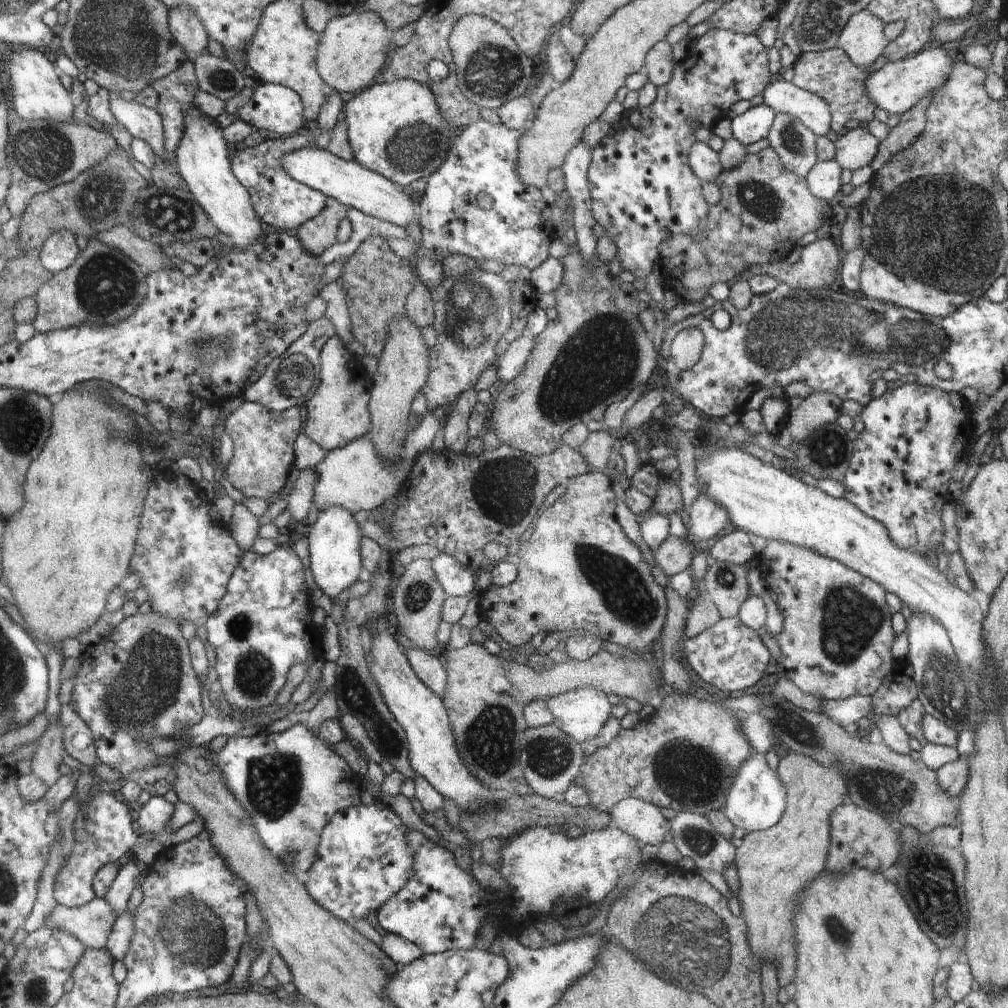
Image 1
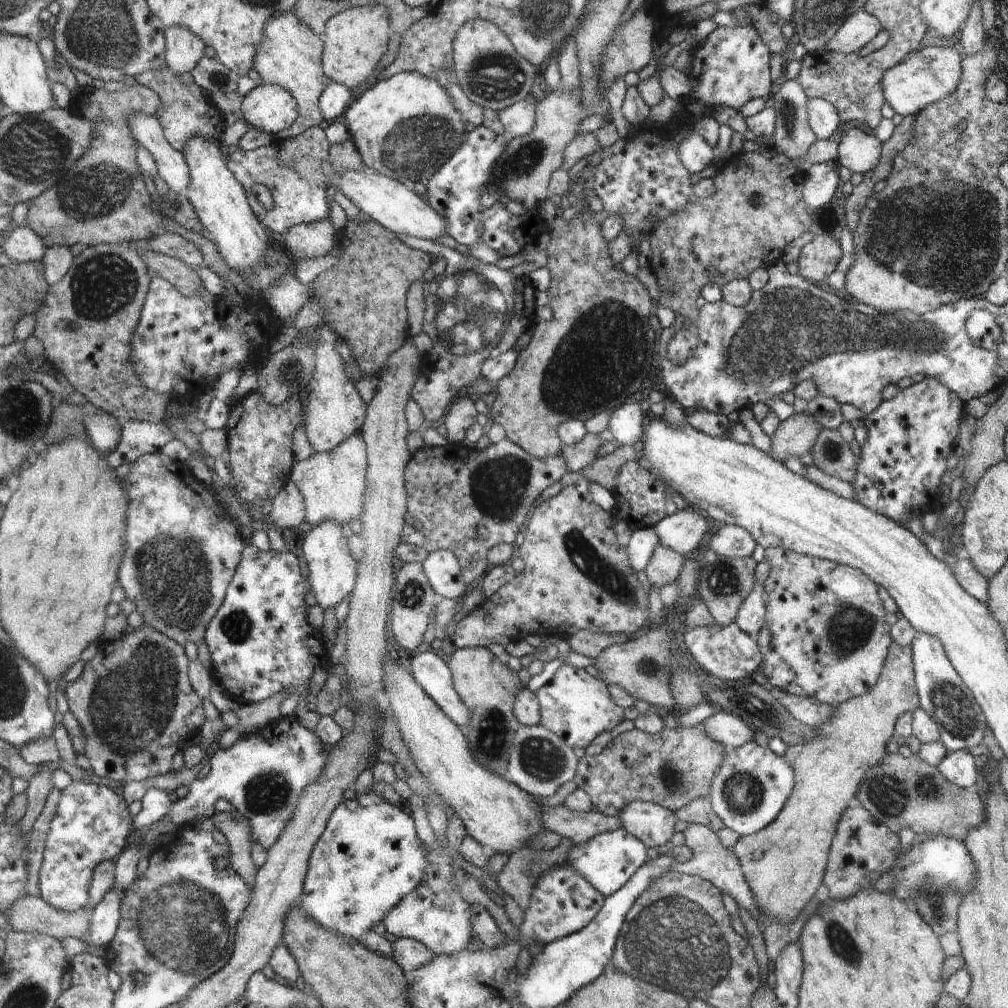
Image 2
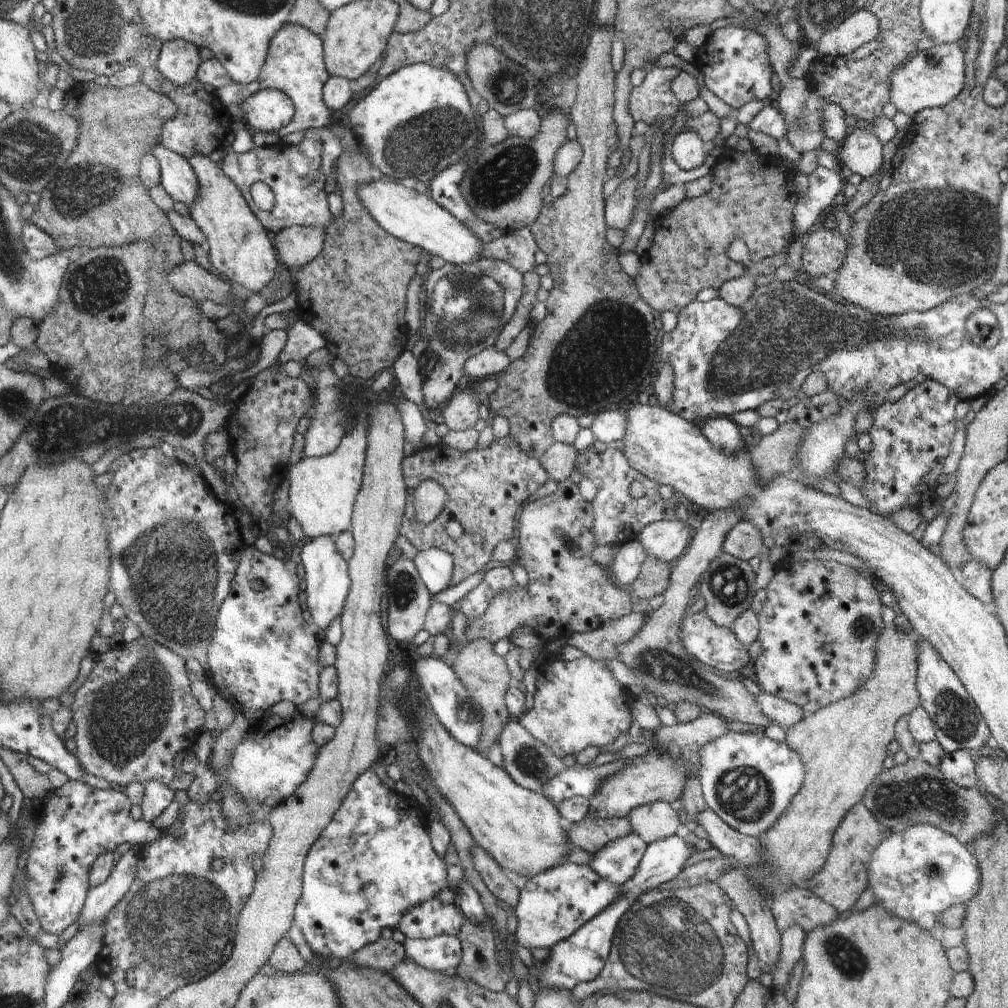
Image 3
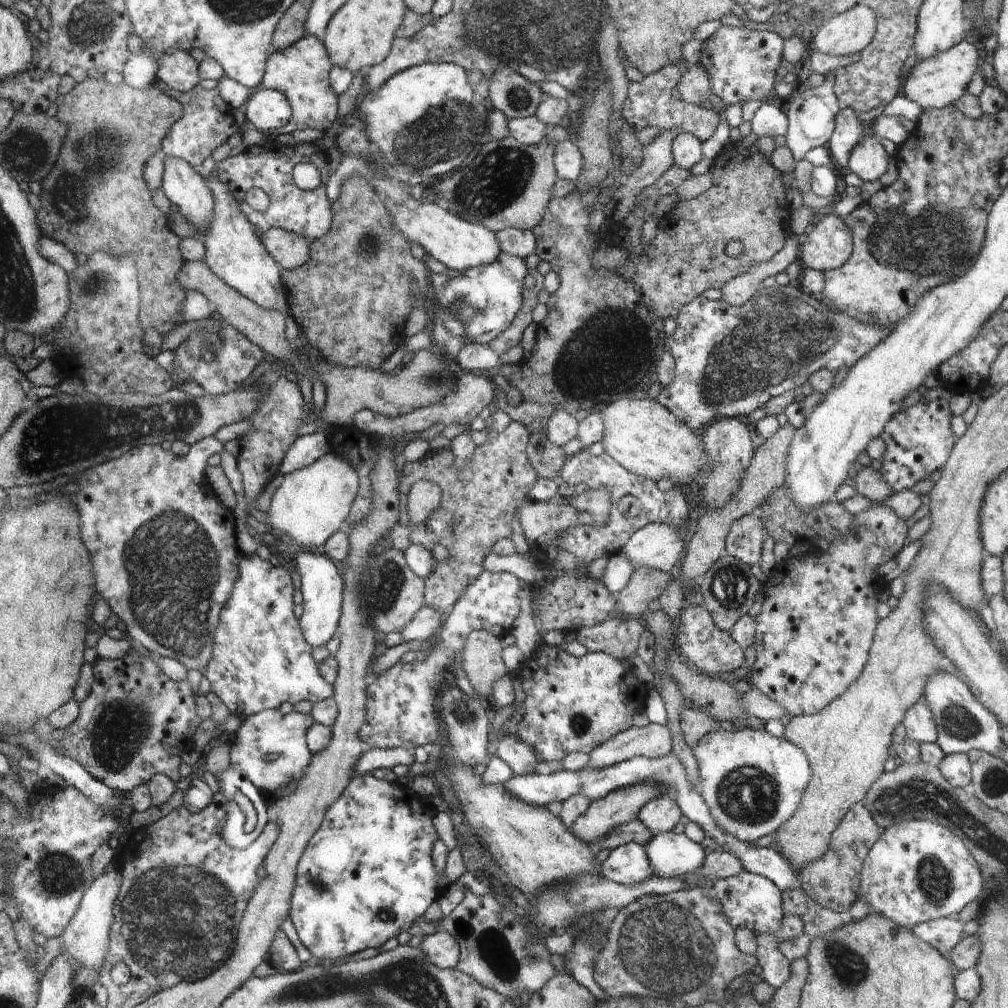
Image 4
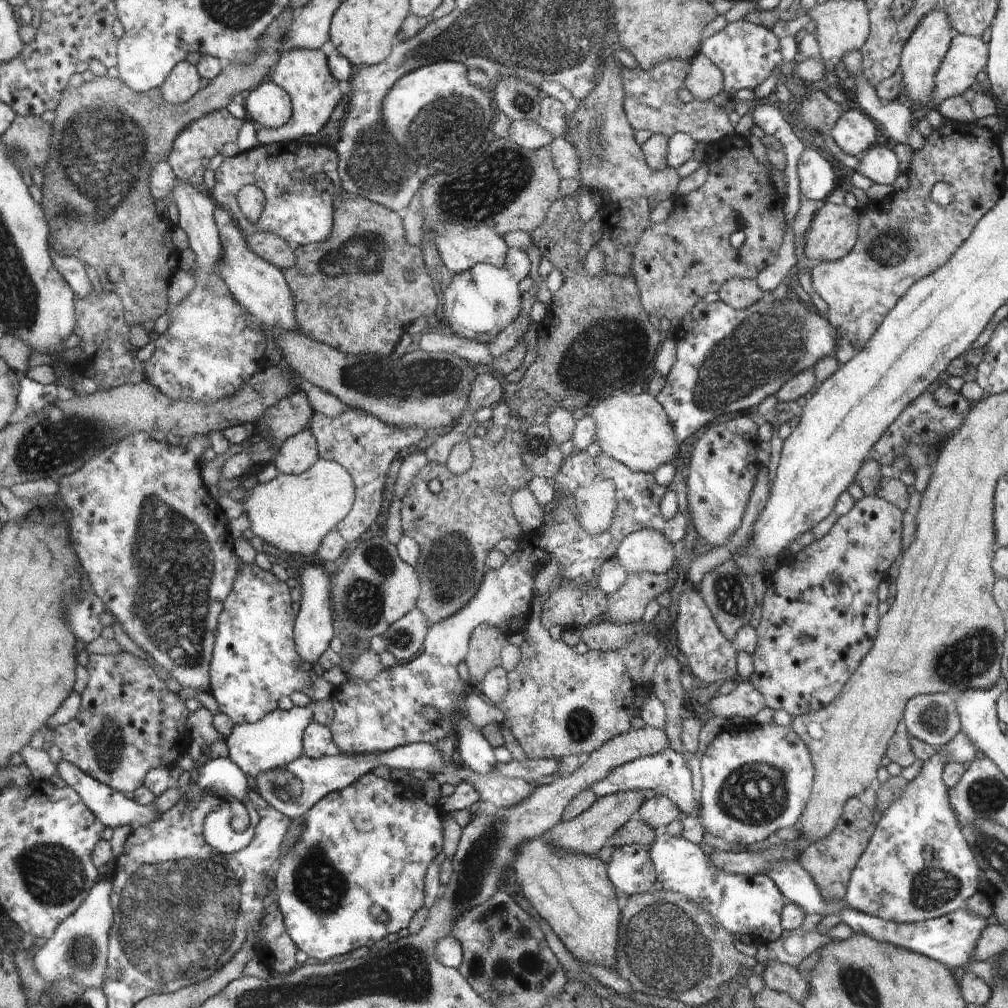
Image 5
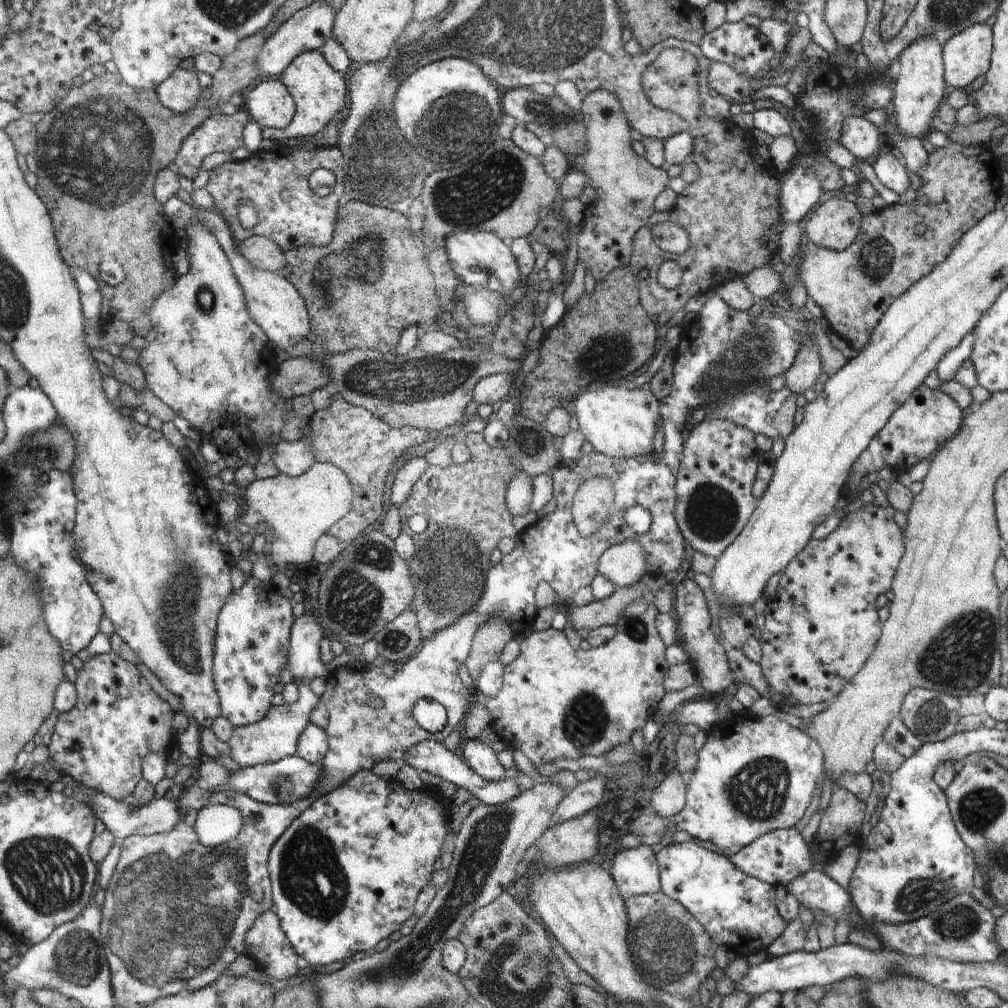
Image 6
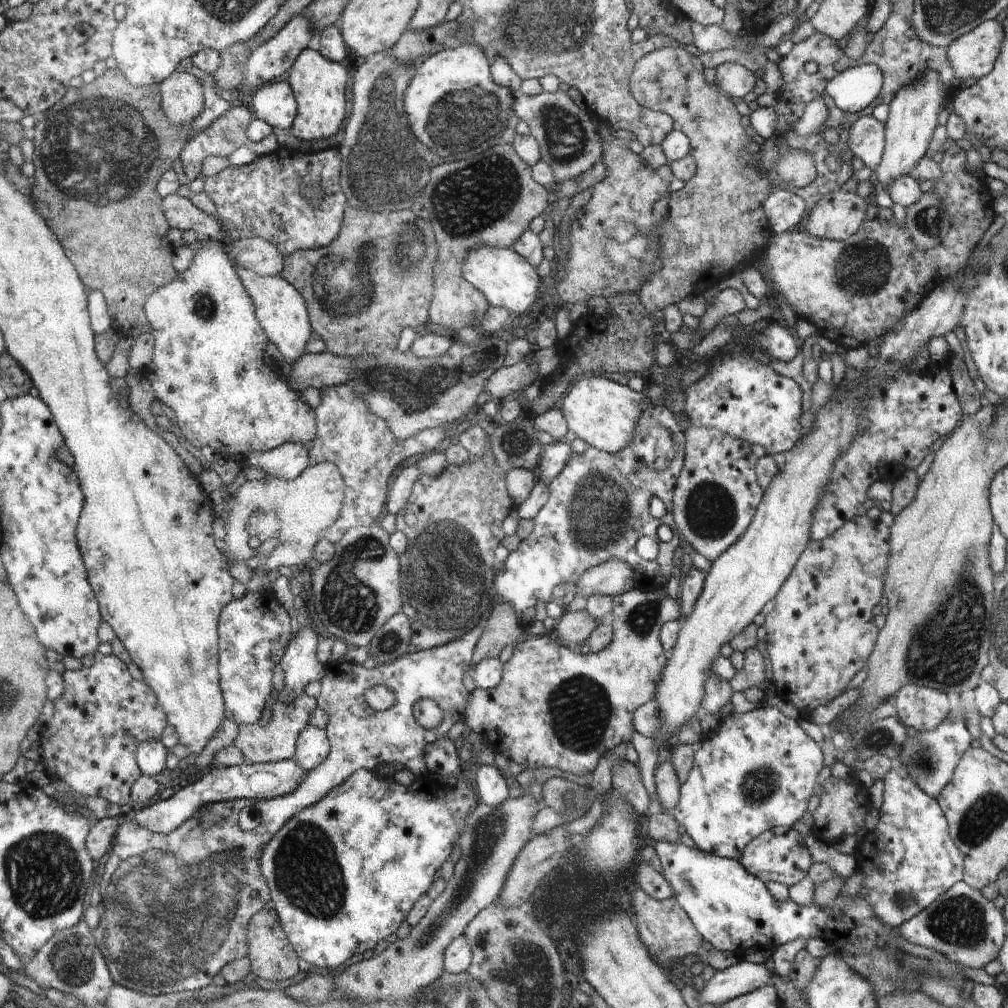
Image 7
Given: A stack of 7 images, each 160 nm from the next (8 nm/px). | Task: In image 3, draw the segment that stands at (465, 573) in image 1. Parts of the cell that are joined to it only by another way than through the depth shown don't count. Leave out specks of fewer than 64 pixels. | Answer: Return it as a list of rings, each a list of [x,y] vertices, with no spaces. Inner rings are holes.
[[[438,548],[420,551],[414,556],[413,564],[426,588],[434,595],[450,587],[454,564],[448,552]]]

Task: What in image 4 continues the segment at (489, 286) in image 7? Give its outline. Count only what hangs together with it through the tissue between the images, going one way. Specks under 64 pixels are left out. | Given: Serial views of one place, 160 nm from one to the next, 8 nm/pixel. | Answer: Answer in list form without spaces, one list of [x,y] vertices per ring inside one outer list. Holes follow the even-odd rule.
[[[412,196],[406,197],[402,204],[390,207],[390,216],[406,240],[424,248],[426,253],[441,261],[448,269],[466,271],[478,265],[492,263],[501,254],[495,233],[483,225],[471,223],[448,212],[438,206],[432,198],[416,200]]]

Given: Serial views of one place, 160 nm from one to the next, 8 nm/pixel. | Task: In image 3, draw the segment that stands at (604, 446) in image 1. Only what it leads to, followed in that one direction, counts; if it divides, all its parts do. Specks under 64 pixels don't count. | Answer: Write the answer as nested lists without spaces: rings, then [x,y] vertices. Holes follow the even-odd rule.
[[[555,441],[539,459],[549,478],[559,483],[567,480],[576,466],[577,450],[574,445]]]

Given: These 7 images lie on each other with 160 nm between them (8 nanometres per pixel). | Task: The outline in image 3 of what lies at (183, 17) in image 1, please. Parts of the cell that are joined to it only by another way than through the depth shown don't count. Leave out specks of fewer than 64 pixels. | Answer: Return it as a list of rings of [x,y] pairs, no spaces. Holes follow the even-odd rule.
[[[173,39],[161,46],[157,68],[162,77],[178,86],[193,83],[200,65],[200,54],[196,45],[189,41]]]

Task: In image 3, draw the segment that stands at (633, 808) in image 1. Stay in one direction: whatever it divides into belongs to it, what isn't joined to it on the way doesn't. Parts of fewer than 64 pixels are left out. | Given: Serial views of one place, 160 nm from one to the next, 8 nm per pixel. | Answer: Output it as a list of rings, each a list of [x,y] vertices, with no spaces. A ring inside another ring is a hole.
[[[663,801],[638,807],[627,817],[633,832],[647,845],[683,832],[677,812],[669,803]]]

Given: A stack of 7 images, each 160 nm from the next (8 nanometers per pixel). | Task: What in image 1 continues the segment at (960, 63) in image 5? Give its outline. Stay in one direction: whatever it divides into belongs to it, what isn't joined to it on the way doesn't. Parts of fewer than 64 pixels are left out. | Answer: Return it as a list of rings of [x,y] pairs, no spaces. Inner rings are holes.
[[[934,45],[931,48],[922,49],[916,56],[899,61],[880,62],[865,80],[867,95],[874,101],[874,104],[890,114],[904,115],[915,104],[918,104],[930,91],[938,90],[946,76],[944,70],[950,66],[950,58],[946,56],[940,46]]]

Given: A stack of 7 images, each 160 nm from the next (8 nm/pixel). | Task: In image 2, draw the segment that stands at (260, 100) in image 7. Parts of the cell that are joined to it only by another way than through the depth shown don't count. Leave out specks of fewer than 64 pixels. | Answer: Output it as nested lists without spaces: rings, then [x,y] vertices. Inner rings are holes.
[[[262,83],[242,97],[241,114],[249,127],[276,136],[298,119],[297,100],[280,85]]]

